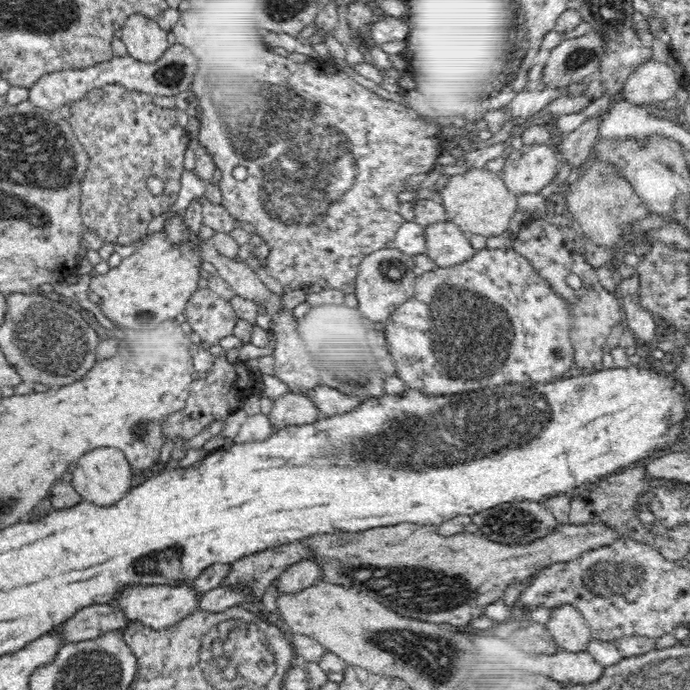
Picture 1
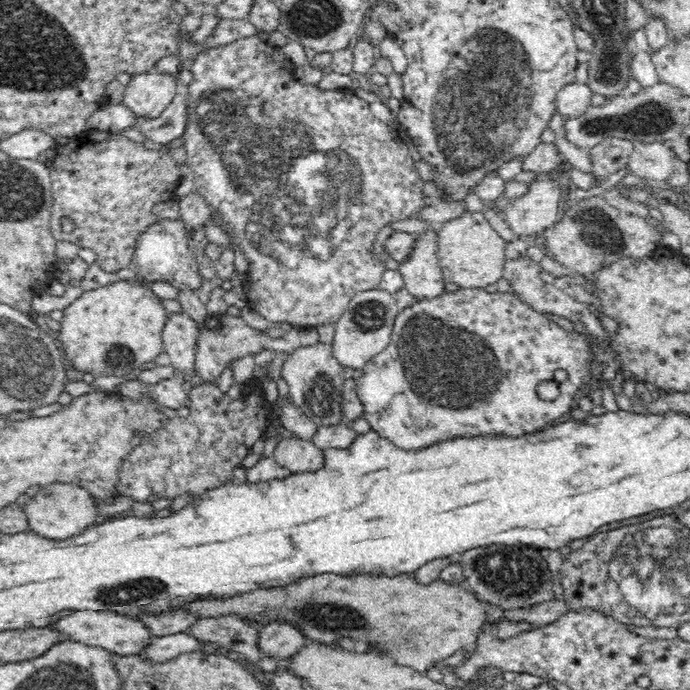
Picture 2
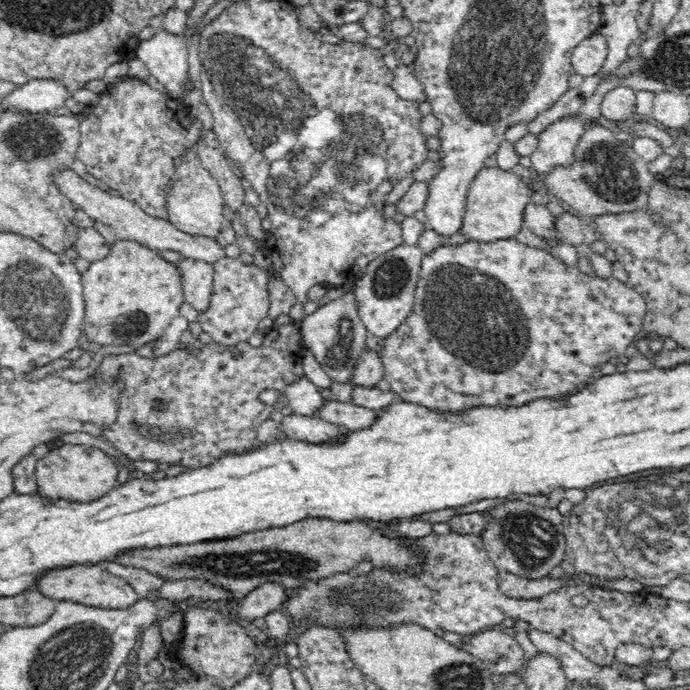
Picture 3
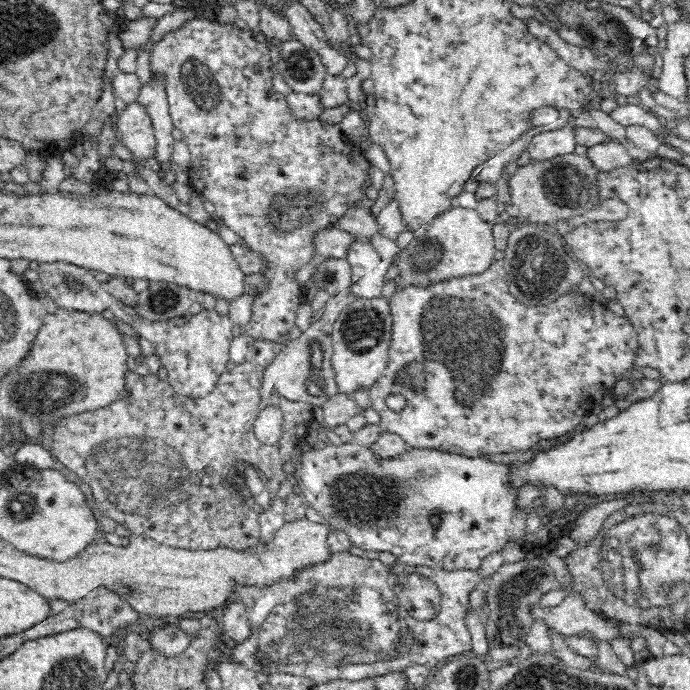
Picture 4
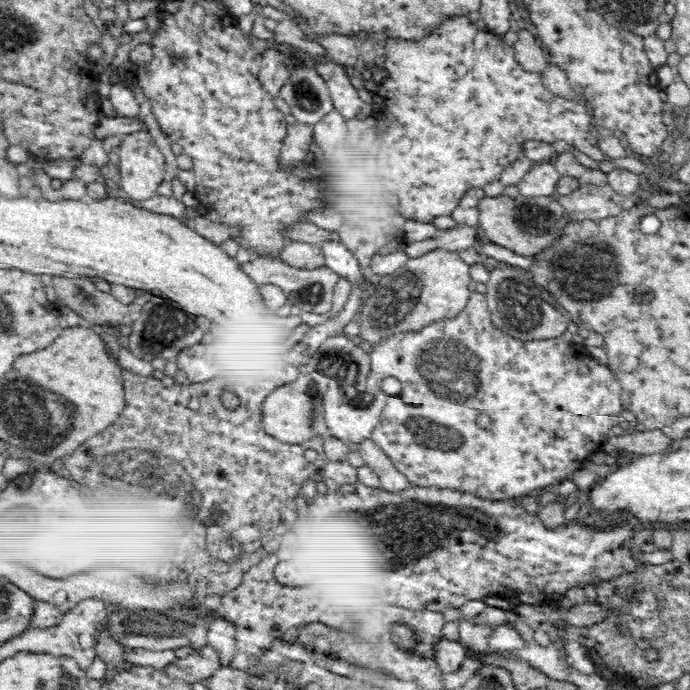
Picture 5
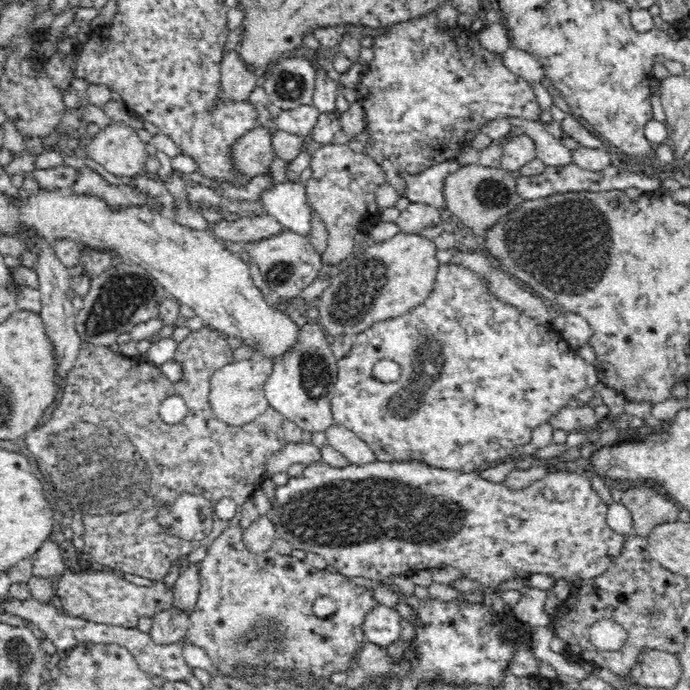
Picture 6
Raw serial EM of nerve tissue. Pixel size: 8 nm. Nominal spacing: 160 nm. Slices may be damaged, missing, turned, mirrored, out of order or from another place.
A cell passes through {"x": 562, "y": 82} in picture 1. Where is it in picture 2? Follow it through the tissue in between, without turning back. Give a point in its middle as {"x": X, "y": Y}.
{"x": 657, "y": 114}

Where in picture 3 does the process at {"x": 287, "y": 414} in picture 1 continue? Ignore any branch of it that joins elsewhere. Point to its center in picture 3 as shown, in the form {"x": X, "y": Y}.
{"x": 346, "y": 415}

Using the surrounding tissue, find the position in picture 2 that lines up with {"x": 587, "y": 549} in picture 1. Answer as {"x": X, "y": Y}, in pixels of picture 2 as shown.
{"x": 575, "y": 609}

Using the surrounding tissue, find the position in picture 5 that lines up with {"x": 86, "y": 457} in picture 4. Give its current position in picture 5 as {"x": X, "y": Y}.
{"x": 96, "y": 474}

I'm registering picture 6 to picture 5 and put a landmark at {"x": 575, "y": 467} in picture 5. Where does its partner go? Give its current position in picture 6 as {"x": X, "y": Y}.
{"x": 533, "y": 446}

